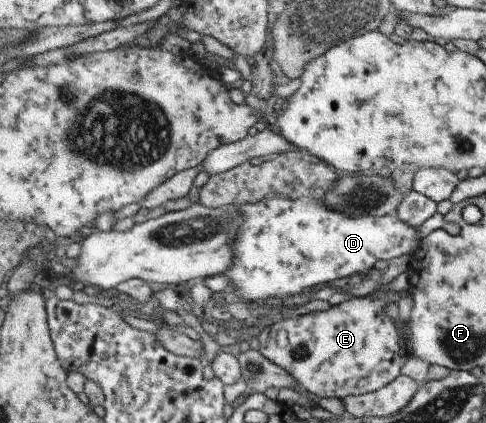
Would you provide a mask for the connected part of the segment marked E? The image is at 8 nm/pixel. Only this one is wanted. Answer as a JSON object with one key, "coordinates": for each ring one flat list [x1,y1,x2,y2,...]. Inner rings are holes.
{"coordinates":[[369,294,353,297,335,305,329,311,308,312,302,316,293,316,280,322,271,323,258,336,259,351,275,365,286,369,316,399,345,399,351,395,362,395,382,389,395,380,401,359,397,347,397,331,393,320,383,311,383,300,371,299]]}

